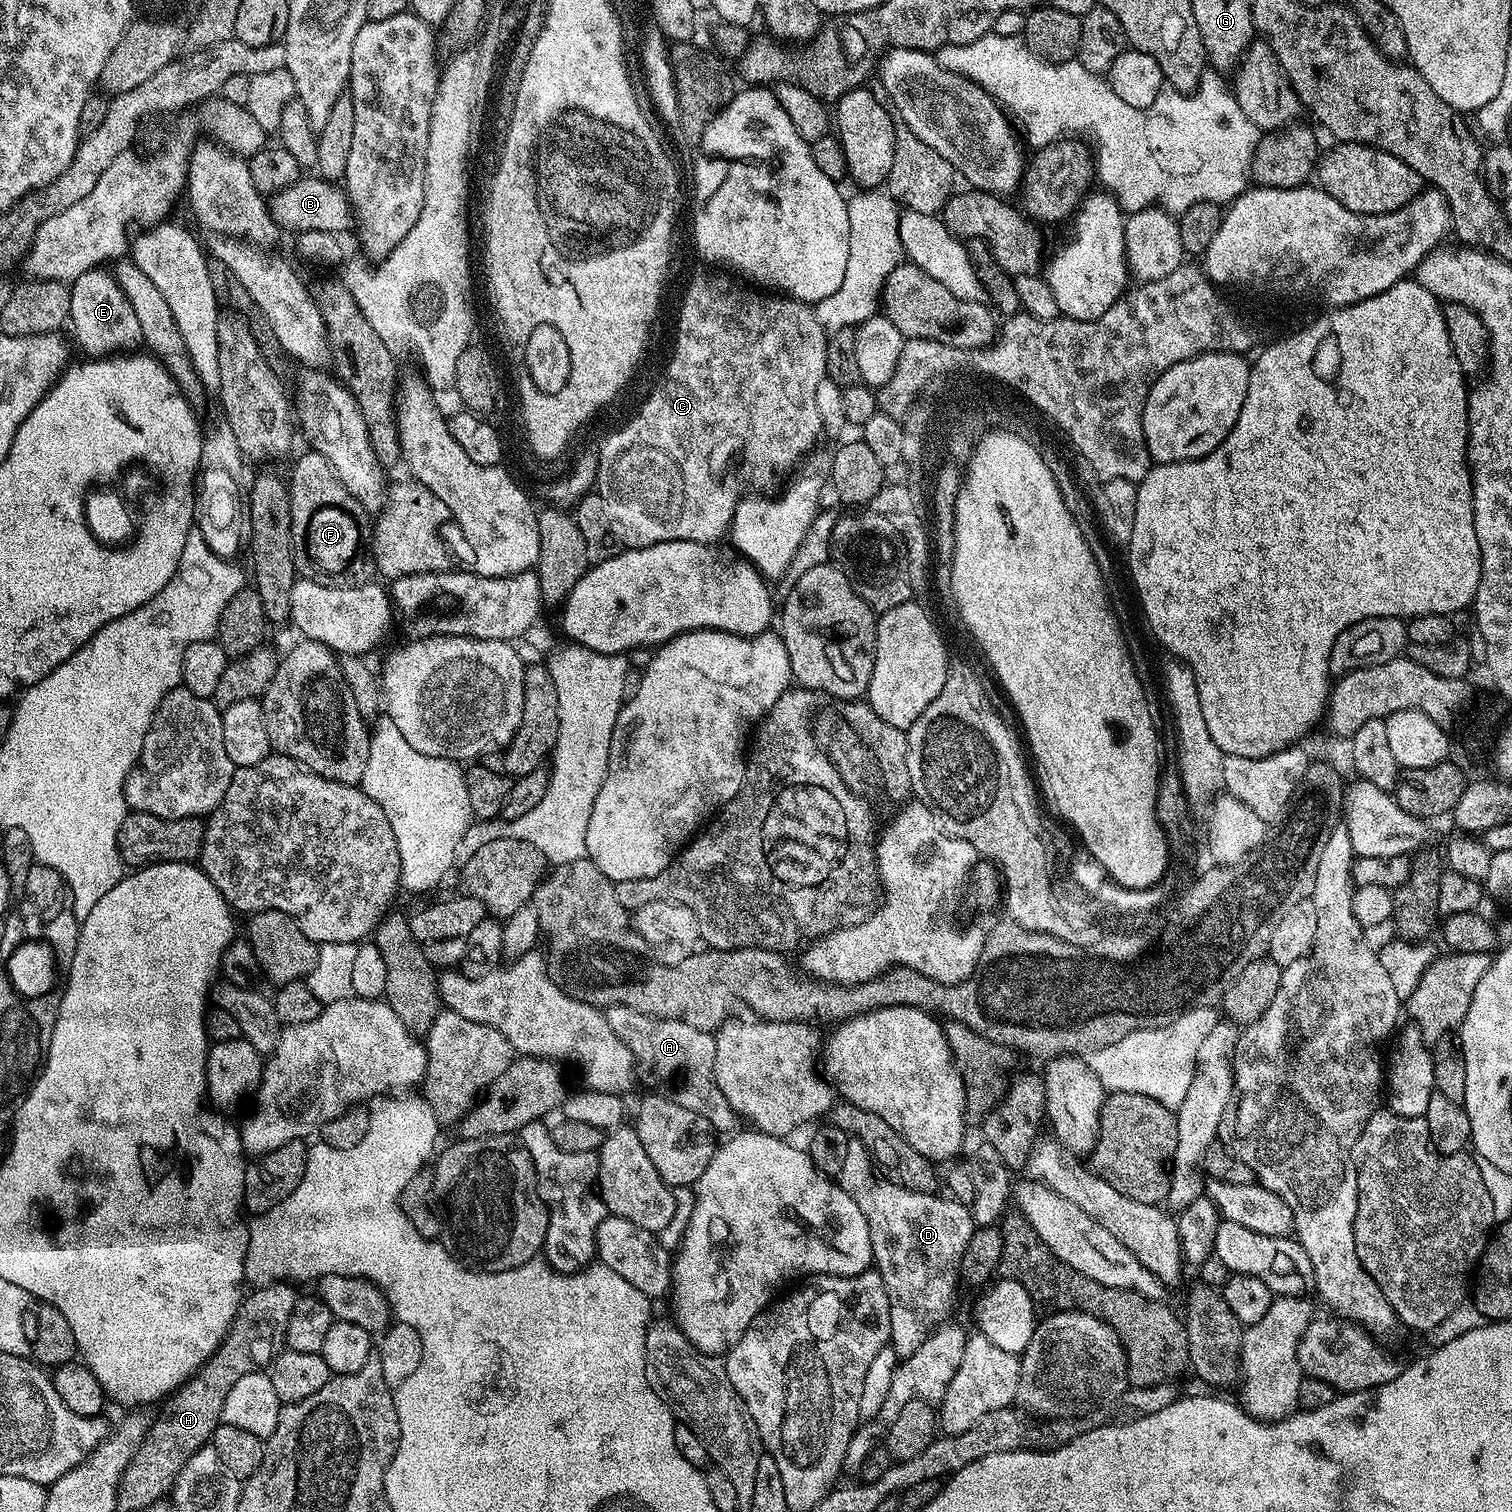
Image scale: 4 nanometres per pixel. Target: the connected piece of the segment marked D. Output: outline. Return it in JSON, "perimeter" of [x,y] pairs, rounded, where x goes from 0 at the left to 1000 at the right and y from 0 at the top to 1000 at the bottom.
{"perimeter":[[[563,753],[562,753],[560,758],[560,767],[557,774],[554,778],[554,782],[557,787],[560,787],[560,790],[562,790],[562,792],[565,792],[565,795],[567,795],[567,800],[570,800],[570,803],[573,803],[573,808],[575,811],[575,821],[577,822],[577,833],[578,834],[579,841],[581,841],[583,848],[586,851],[586,856],[589,861],[589,882],[590,883],[589,888],[591,890],[593,897],[600,898],[606,894],[613,885],[614,881],[617,878],[625,875],[628,872],[627,870],[630,868],[630,859],[632,857],[632,851],[636,851],[636,845],[635,843],[635,833],[638,831],[639,827],[639,821],[642,821],[644,814],[644,808],[641,797],[635,796],[633,794],[625,792],[624,794],[622,790],[615,788],[603,788],[597,784],[594,784],[591,780],[588,780],[587,777],[583,776],[581,774],[580,771],[578,769],[577,764],[573,761],[573,758],[569,754]]]}

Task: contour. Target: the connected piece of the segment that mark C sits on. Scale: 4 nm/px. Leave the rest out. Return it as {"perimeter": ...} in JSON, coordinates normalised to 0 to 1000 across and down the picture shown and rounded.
{"perimeter":[[[471,183],[461,184],[455,196],[452,212],[448,215],[449,230],[444,233],[446,240],[443,241],[444,243],[442,246],[441,253],[431,262],[431,267],[426,270],[425,274],[418,280],[418,282],[403,285],[397,292],[397,302],[395,304],[393,323],[406,340],[407,345],[413,352],[413,359],[415,362],[427,362],[435,358],[446,357],[458,357],[465,360],[476,358],[476,354],[482,351],[485,337],[491,330],[489,317],[486,312],[487,304],[489,302],[490,313],[500,317],[502,315],[509,314],[511,310],[525,309],[542,292],[545,286],[544,276],[541,274],[541,268],[538,264],[538,258],[541,258],[541,253],[546,251],[546,229],[548,220],[545,219],[544,213],[541,213],[539,203],[518,194],[509,194],[507,192],[493,189],[489,185],[483,188],[481,186]]]}

